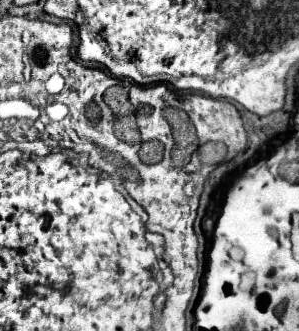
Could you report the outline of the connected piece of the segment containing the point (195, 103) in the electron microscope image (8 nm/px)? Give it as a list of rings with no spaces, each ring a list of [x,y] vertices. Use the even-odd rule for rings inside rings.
[[[199,93],[177,95],[177,99],[185,99],[179,109],[183,109],[193,121],[201,143],[223,141],[227,145],[229,159],[247,147],[247,133],[241,115],[229,101],[205,97]]]

